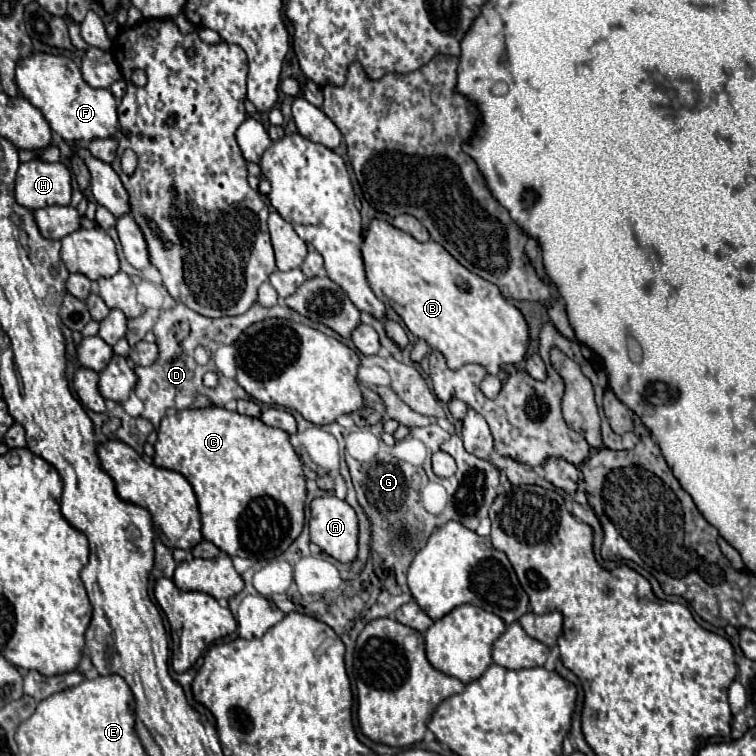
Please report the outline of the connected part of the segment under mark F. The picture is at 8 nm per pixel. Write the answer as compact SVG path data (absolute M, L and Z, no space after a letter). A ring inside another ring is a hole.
M35 52L27 58L21 58L17 62L15 70L15 82L19 92L37 106L45 120L49 122L51 130L59 134L63 140L71 142L91 142L93 138L107 138L117 134L117 102L109 90L95 90L91 88L83 76L77 64L59 54L43 54Z

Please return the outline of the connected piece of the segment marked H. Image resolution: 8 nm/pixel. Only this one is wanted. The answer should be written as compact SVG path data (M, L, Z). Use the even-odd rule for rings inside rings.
M33 158L31 162L19 164L15 198L29 210L67 206L71 202L71 174L61 162L49 164L41 158Z

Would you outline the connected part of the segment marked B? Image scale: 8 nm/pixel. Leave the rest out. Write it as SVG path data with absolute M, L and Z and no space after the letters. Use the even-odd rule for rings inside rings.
M373 220L363 240L361 252L365 260L367 282L375 296L399 314L413 336L425 340L433 350L441 352L451 370L457 370L463 364L479 364L487 370L487 374L499 374L501 366L519 364L525 360L529 346L529 326L521 310L509 304L495 284L489 284L481 276L469 272L437 242L417 242L413 236L393 228L389 222Z

